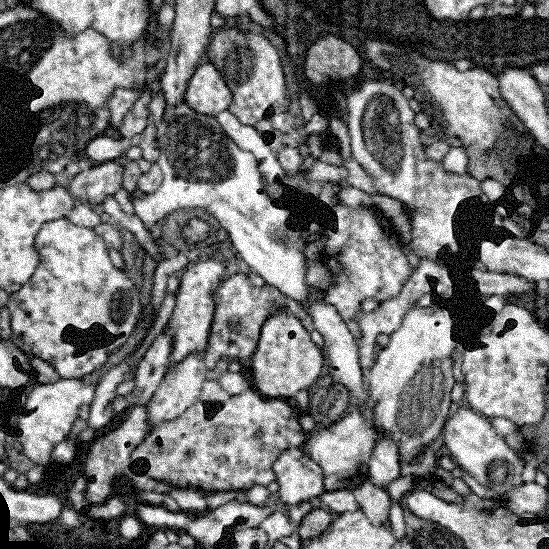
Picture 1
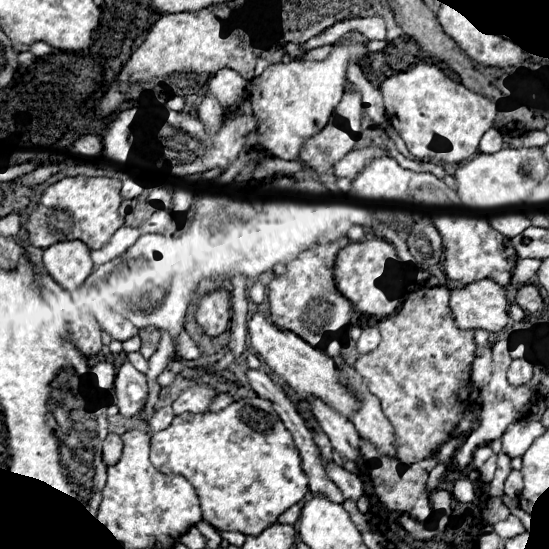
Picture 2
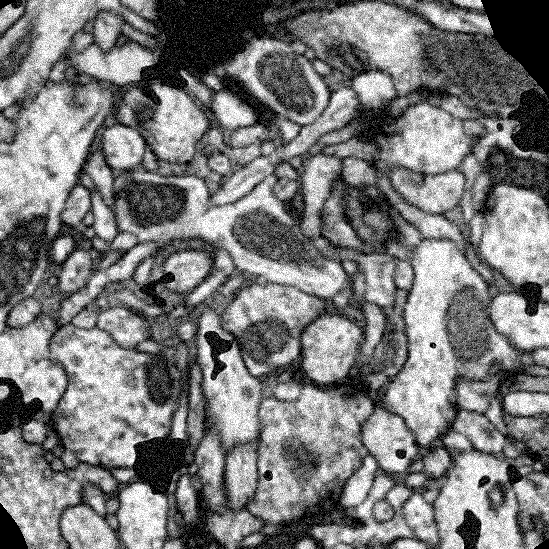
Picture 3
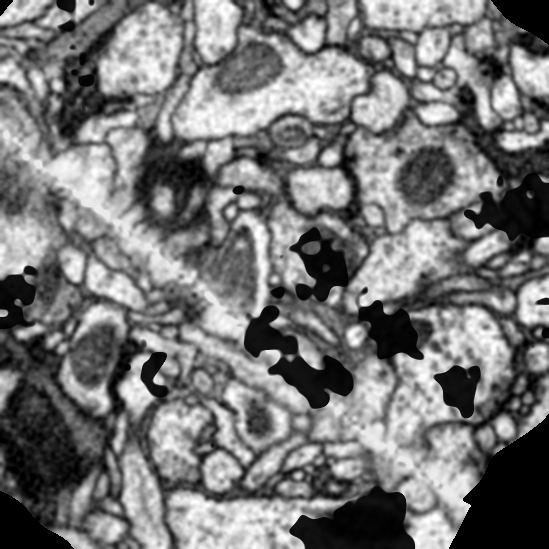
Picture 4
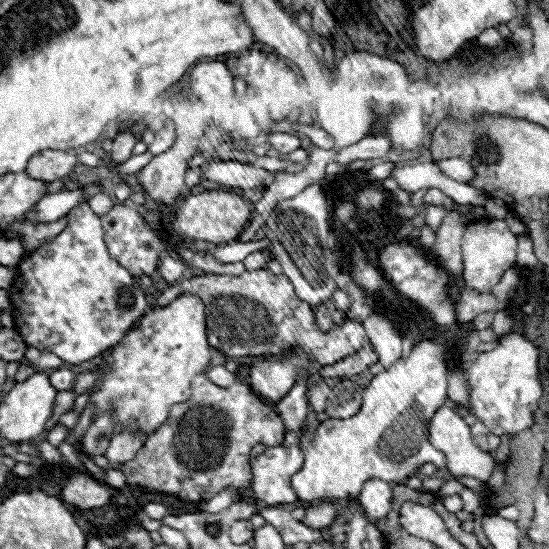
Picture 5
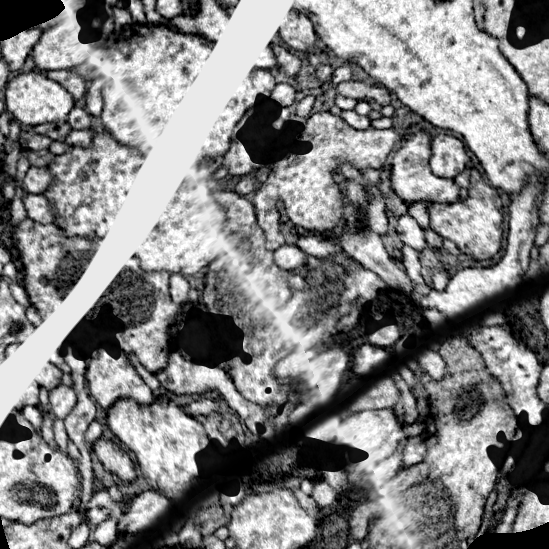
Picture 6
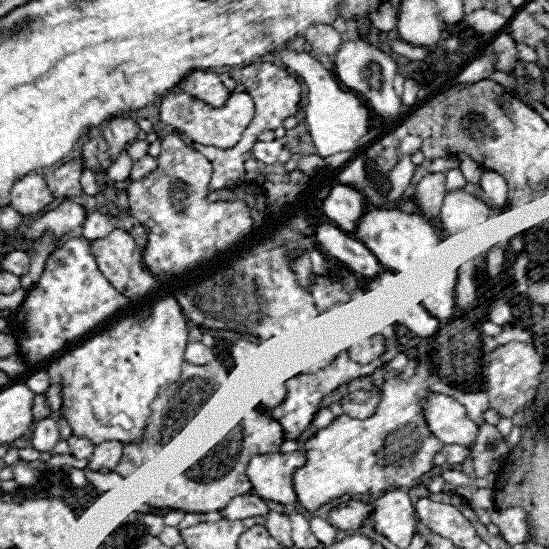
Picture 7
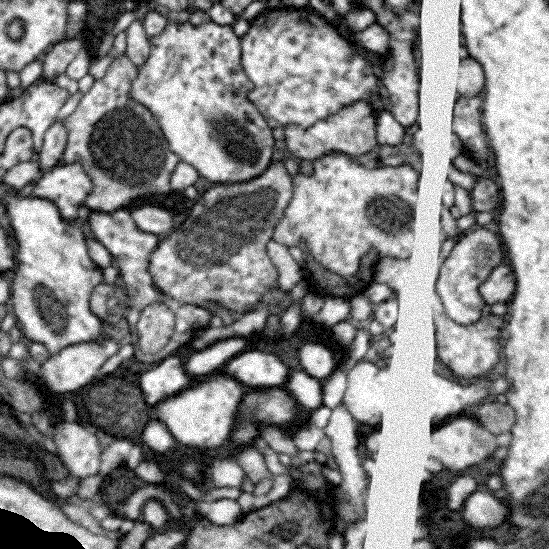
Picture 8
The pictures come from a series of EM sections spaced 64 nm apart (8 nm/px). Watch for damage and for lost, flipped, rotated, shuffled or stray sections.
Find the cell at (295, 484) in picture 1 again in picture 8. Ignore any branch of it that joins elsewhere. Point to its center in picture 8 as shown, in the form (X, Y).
(64, 186)

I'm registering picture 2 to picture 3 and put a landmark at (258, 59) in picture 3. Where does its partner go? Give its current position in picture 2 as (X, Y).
(117, 136)

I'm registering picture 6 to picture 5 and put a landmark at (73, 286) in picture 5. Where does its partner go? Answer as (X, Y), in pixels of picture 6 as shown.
(163, 81)

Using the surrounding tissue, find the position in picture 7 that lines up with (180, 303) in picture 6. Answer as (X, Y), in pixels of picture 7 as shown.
(213, 355)

